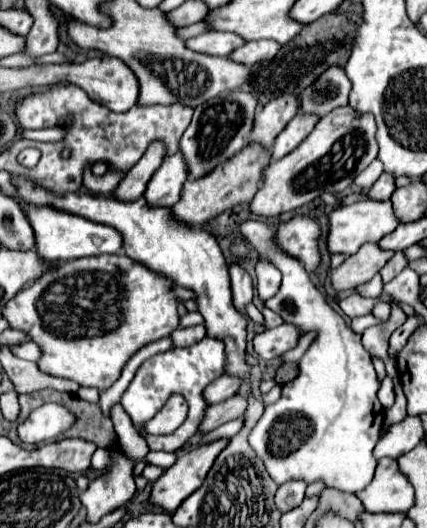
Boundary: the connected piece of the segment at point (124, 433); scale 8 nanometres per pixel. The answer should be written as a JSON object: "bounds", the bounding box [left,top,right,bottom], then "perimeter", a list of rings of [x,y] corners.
{"bounds":[113,405,147,463],"perimeter":[[[115,405],[113,407],[113,423],[115,423],[115,431],[119,437],[119,447],[123,449],[123,453],[133,461],[139,463],[145,459],[147,455],[147,443],[145,439],[135,431],[131,419],[125,415],[125,411]]]}

